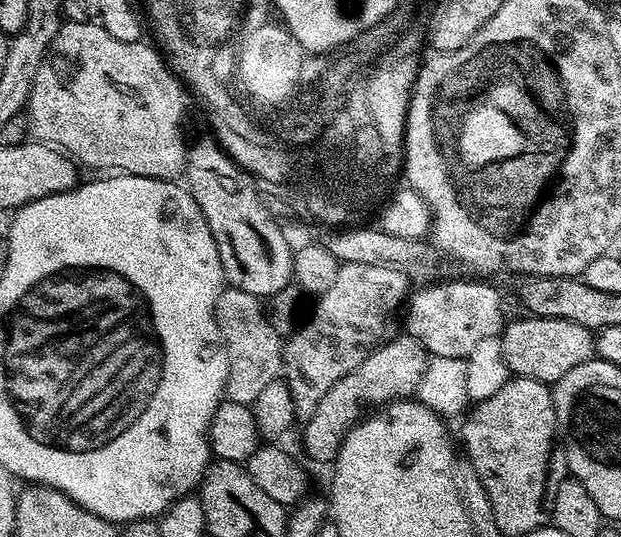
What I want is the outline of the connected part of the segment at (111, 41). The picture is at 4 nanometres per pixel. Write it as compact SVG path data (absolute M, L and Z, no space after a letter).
M66 21L61 25L55 40L49 46L49 51L39 68L39 72L35 76L35 84L31 88L27 117L28 129L31 131L32 137L38 142L52 144L56 149L76 159L82 167L94 166L95 169L101 170L97 172L120 172L143 176L144 178L163 178L166 180L180 179L185 173L185 159L187 157L185 130L181 127L185 122L185 96L187 97L187 90L182 79L167 65L166 59L156 49L153 51L147 42L145 40L139 42L115 40L115 36L111 36L111 32L104 30L96 21Z

